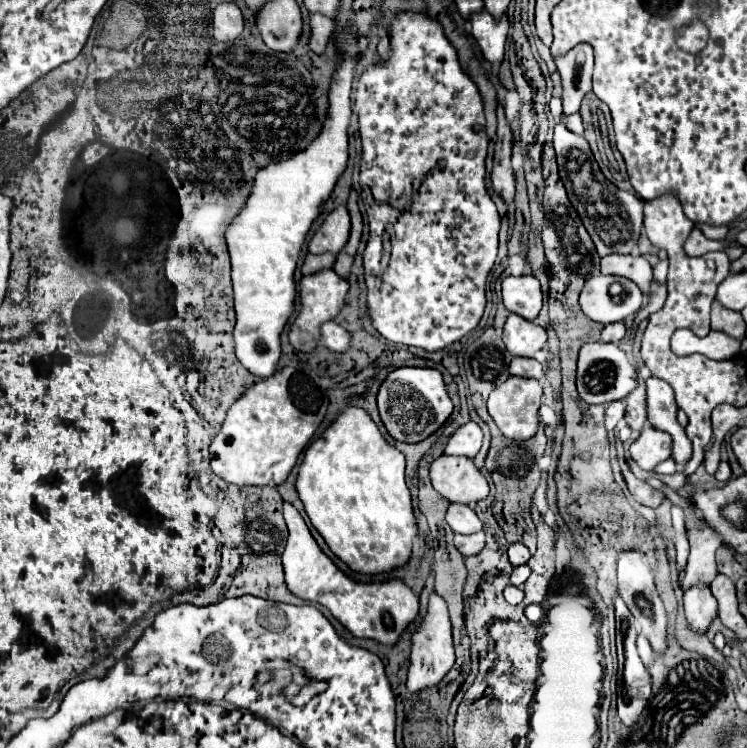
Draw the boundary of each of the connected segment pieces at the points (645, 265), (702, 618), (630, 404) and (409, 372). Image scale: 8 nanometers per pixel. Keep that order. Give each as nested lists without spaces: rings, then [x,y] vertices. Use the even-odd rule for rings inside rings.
[[[609,254],[601,258],[601,274],[615,274],[625,276],[633,280],[643,294],[649,296],[651,292],[651,264],[643,256],[621,256],[621,254]]]
[[[695,584],[687,588],[685,592],[685,614],[687,622],[693,630],[705,632],[709,628],[709,622],[717,614],[717,600],[713,598],[707,584]]]
[[[639,380],[637,390],[633,390],[633,394],[629,394],[629,398],[627,398],[627,412],[625,412],[627,424],[629,424],[633,430],[641,430],[641,428],[645,426],[645,422],[647,422],[645,402],[647,402],[645,382]]]
[[[397,368],[393,370],[379,388],[377,394],[379,414],[387,432],[407,444],[421,442],[437,432],[453,412],[453,402],[447,396],[445,382],[439,370],[433,368]]]

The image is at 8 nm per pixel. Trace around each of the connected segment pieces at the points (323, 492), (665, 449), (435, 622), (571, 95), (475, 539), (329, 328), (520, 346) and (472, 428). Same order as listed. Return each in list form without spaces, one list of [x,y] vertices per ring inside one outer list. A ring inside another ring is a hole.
[[[361,408],[343,410],[335,422],[307,448],[297,476],[297,492],[315,530],[325,538],[331,552],[353,572],[383,574],[409,562],[413,540],[419,534],[411,492],[405,482],[405,456],[381,436],[371,416]]]
[[[645,426],[641,436],[631,444],[631,458],[643,470],[655,470],[657,464],[671,458],[671,438],[667,432],[657,430],[653,426]]]
[[[435,592],[429,598],[429,610],[425,614],[423,624],[413,634],[413,648],[411,648],[411,666],[407,672],[407,690],[411,694],[417,694],[421,690],[437,686],[449,670],[455,666],[455,646],[453,646],[453,634],[451,634],[451,622],[447,614],[447,606],[441,596]]]
[[[577,44],[565,58],[557,58],[555,64],[563,80],[563,116],[569,116],[579,112],[581,98],[591,92],[593,48],[589,44]]]
[[[477,532],[471,536],[455,534],[455,546],[463,556],[475,556],[485,548],[485,534],[483,532]]]
[[[325,322],[325,326],[321,326],[321,336],[329,350],[347,352],[351,348],[351,332],[335,322]]]
[[[509,314],[503,326],[503,344],[511,356],[535,356],[545,346],[545,328],[521,318],[519,314]]]
[[[467,422],[453,432],[453,436],[445,446],[445,454],[475,458],[475,454],[481,450],[481,442],[483,442],[483,430],[479,428],[479,424]]]

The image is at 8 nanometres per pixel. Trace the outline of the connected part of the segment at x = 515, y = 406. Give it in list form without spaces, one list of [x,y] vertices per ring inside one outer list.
[[[511,376],[507,382],[497,386],[489,394],[489,414],[499,426],[499,430],[509,438],[509,440],[529,440],[537,434],[539,428],[539,406],[541,406],[541,386],[533,378],[519,378]]]

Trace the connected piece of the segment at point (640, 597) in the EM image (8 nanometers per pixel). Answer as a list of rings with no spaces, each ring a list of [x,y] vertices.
[[[623,552],[617,564],[617,578],[619,578],[619,596],[625,600],[637,624],[641,626],[641,634],[651,642],[653,650],[657,650],[659,654],[665,654],[669,650],[669,636],[667,636],[669,622],[667,622],[667,612],[663,608],[659,592],[655,590],[651,568],[643,562],[639,552]]]

